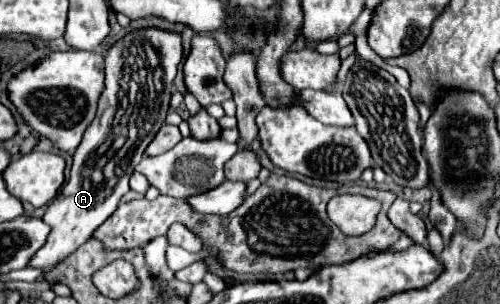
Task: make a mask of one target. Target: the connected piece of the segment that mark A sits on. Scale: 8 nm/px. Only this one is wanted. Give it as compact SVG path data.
M155 28L129 32L107 50L105 92L101 94L97 116L73 154L69 182L43 216L43 222L49 224L51 232L45 246L31 258L29 266L39 268L41 272L53 270L61 260L85 244L115 212L119 198L129 192L129 178L141 162L145 148L163 126L181 58L181 36Z

